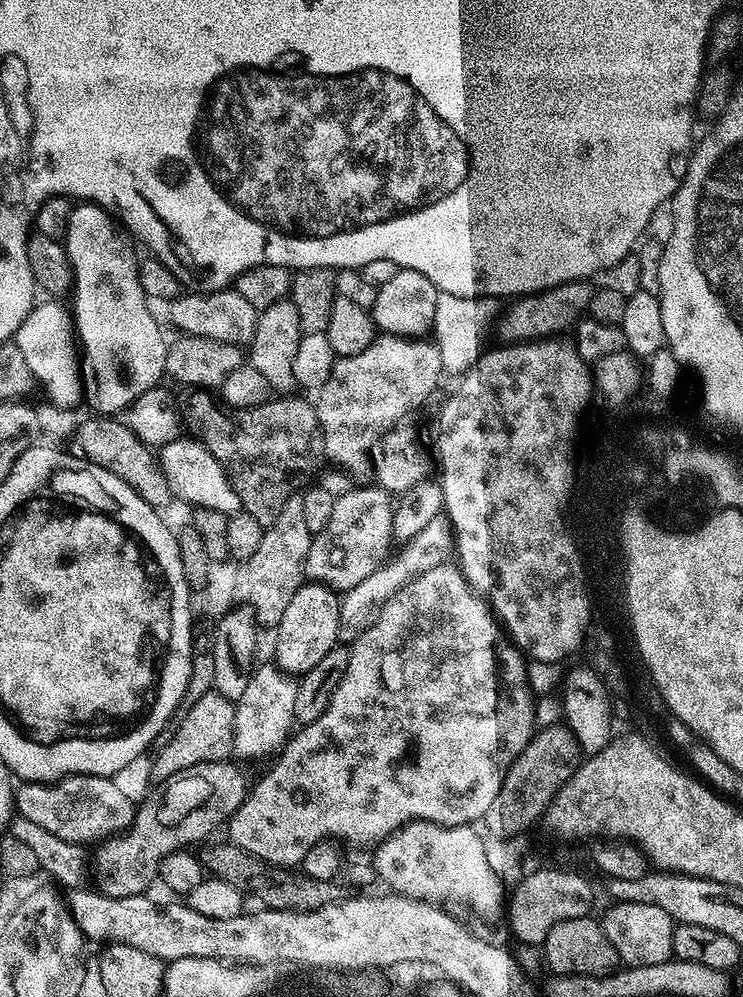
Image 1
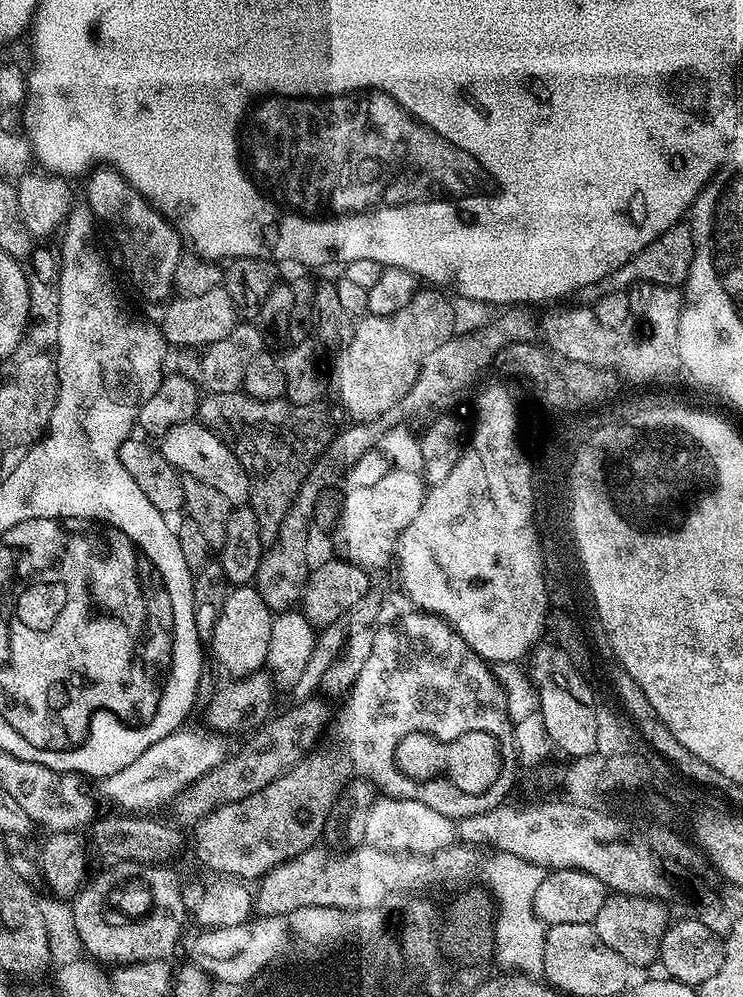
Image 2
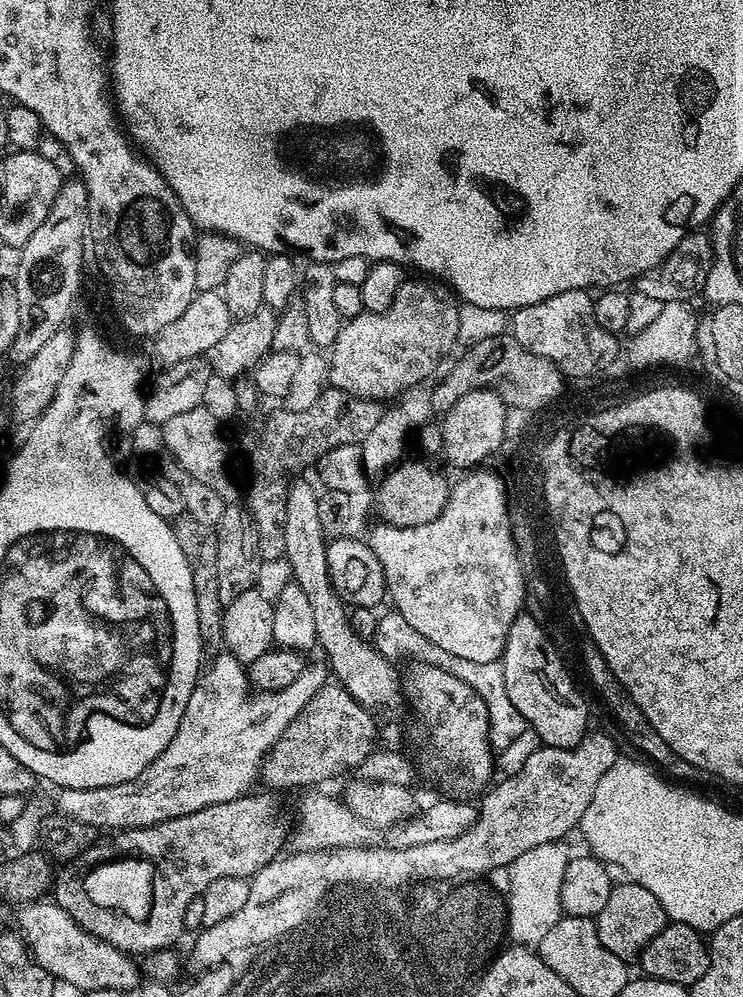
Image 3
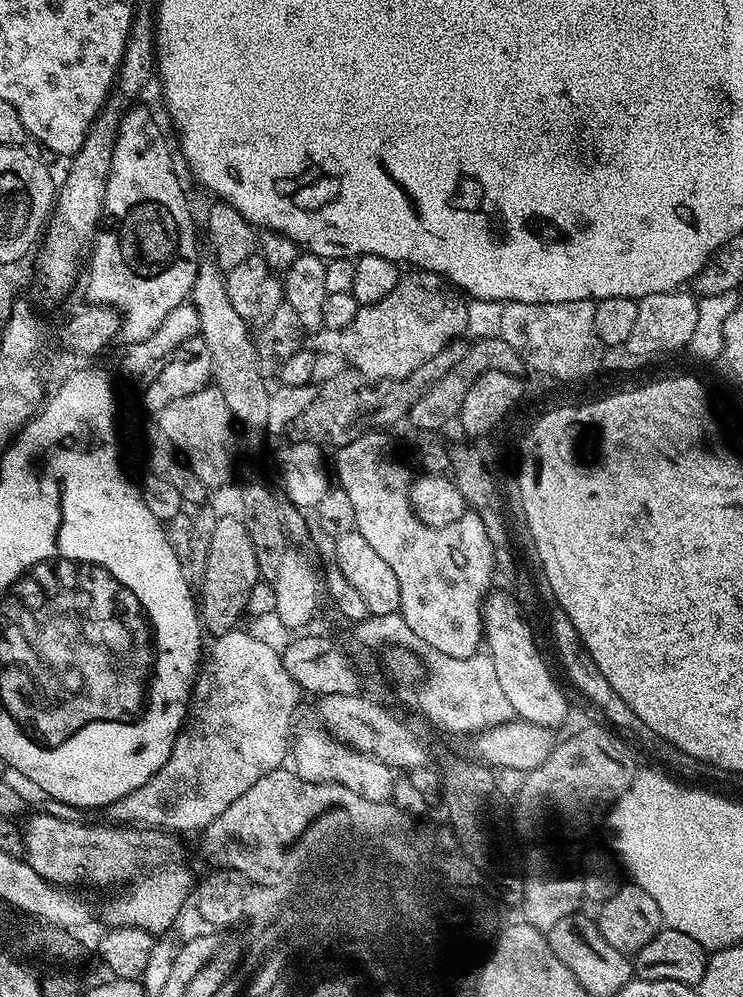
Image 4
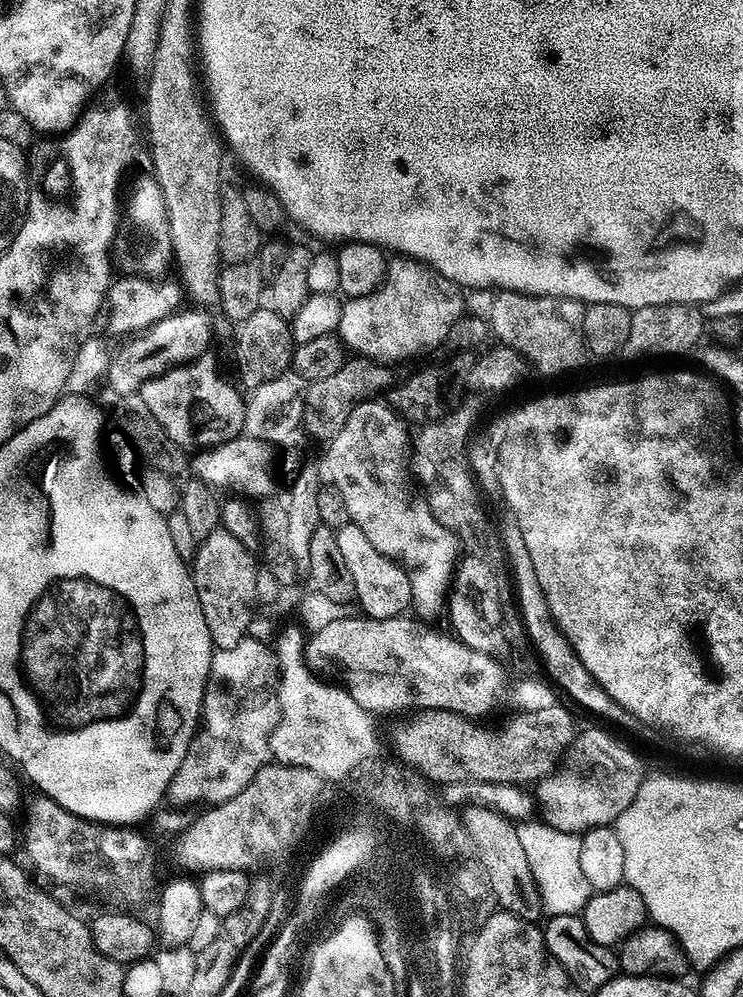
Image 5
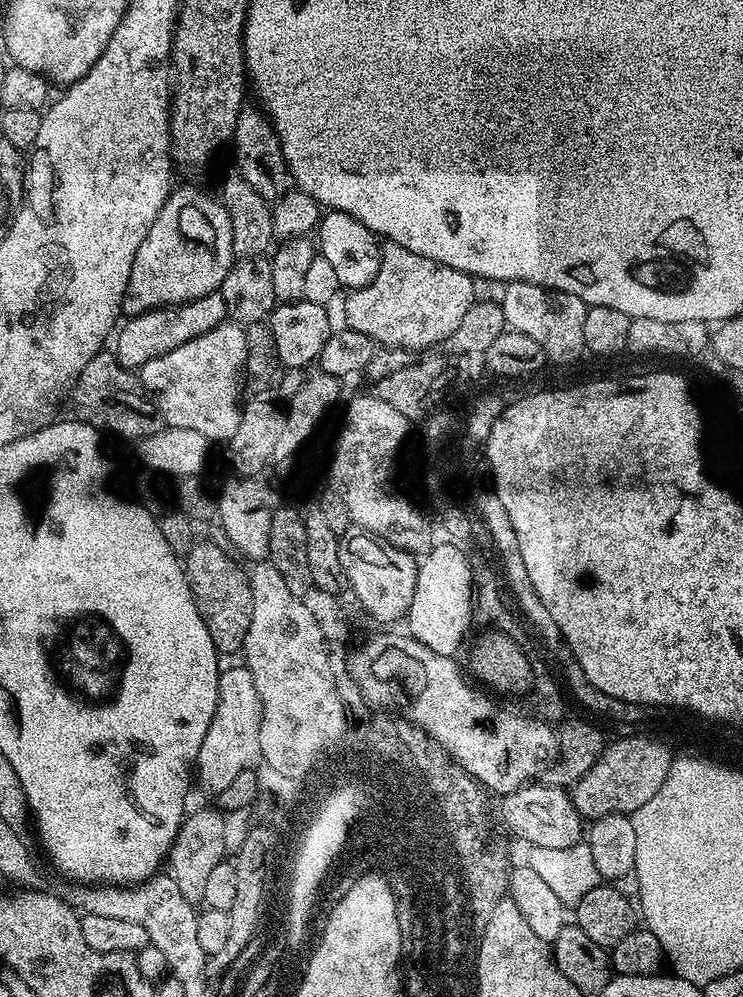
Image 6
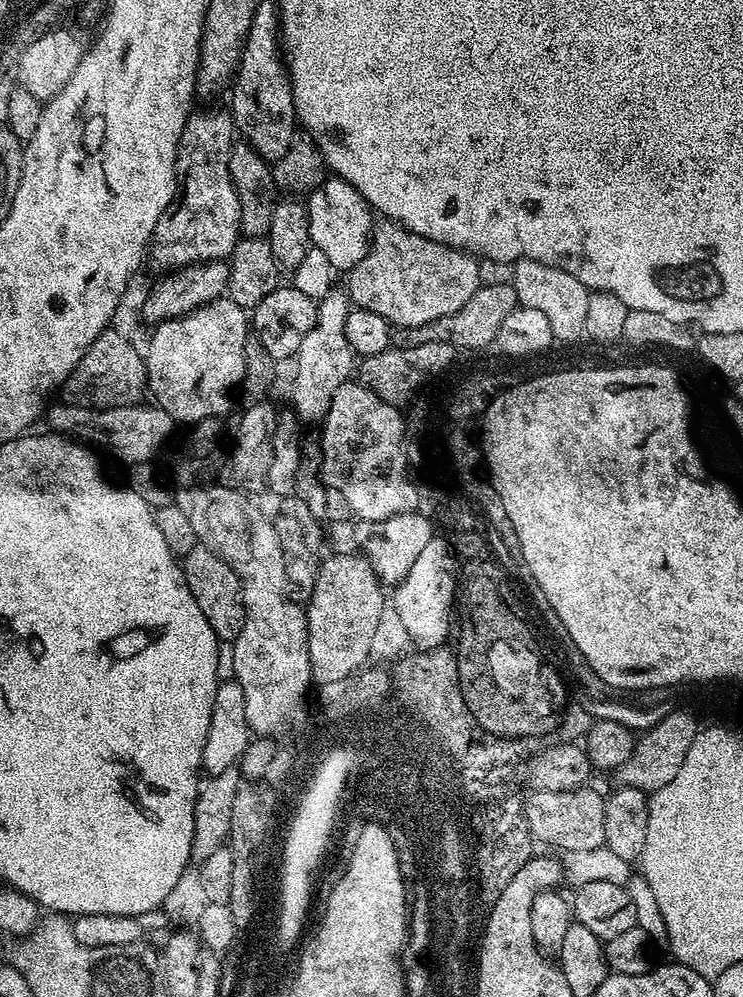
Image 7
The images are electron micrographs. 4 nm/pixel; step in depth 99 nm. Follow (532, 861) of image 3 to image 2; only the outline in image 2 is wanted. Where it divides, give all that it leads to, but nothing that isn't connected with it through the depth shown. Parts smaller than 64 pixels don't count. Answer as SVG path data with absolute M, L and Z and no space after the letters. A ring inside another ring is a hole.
M496 852L493 853L494 862L490 862L488 864L488 872L486 872L486 876L488 876L488 880L490 880L490 884L492 884L492 888L496 890L496 894L498 894L498 898L500 898L500 904L502 904L502 915L496 917L496 921L493 924L493 961L499 966L499 964L504 967L501 969L509 970L523 976L528 976L532 979L543 979L545 972L545 934L547 932L546 926L544 922L537 918L536 912L533 910L533 895L537 893L538 886L541 885L541 882L544 880L546 872L545 869L541 868L541 866L530 863L525 859L518 858L517 855L514 854L506 854L505 852Z

